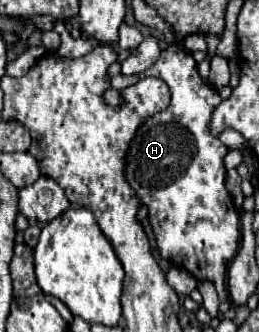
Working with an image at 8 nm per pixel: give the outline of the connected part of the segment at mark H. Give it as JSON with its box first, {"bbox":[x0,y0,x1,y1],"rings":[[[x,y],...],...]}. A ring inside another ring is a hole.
{"bbox":[104,42,240,312],"rings":[[[176,42],[168,44],[160,58],[156,60],[156,64],[152,68],[148,68],[146,72],[138,74],[138,76],[116,76],[110,80],[108,90],[104,92],[104,102],[108,106],[118,106],[122,102],[122,90],[136,84],[140,78],[156,74],[158,78],[162,78],[168,88],[170,88],[170,104],[164,112],[156,112],[154,116],[146,118],[142,122],[142,126],[136,130],[128,152],[126,152],[126,170],[124,170],[124,178],[130,184],[130,188],[138,194],[140,202],[148,208],[148,220],[152,224],[154,230],[154,238],[156,238],[156,248],[160,252],[162,258],[170,260],[172,264],[186,268],[192,276],[196,276],[198,280],[210,280],[214,282],[218,296],[222,300],[220,304],[220,312],[226,312],[232,308],[228,290],[226,290],[226,268],[230,264],[230,260],[234,258],[238,244],[240,244],[240,218],[236,214],[234,202],[226,190],[226,168],[224,168],[224,156],[228,154],[228,148],[214,138],[208,132],[208,120],[212,116],[212,108],[216,104],[220,104],[220,96],[218,92],[200,78],[198,74],[198,66],[192,58],[190,52],[182,50]]]}

